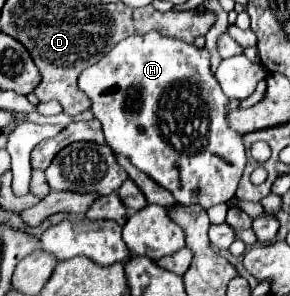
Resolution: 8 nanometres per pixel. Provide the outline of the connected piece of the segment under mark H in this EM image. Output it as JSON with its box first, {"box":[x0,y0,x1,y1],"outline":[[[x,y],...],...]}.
{"box":[79,31,247,209],"outline":[[[151,31],[147,35],[131,35],[123,41],[119,41],[101,61],[97,61],[95,65],[87,67],[81,75],[79,75],[79,89],[89,97],[91,101],[91,113],[93,117],[101,123],[103,135],[105,135],[105,143],[111,147],[111,151],[115,155],[123,155],[129,159],[129,163],[143,171],[145,175],[149,175],[157,185],[161,185],[163,189],[171,191],[173,197],[181,203],[181,205],[201,205],[203,209],[209,209],[213,205],[219,203],[229,203],[235,197],[235,189],[239,185],[239,179],[243,175],[243,169],[247,165],[247,157],[245,157],[245,145],[241,143],[241,133],[233,131],[227,123],[227,113],[229,113],[229,97],[223,95],[213,71],[211,71],[211,61],[209,61],[209,53],[205,49],[197,49],[193,43],[185,43],[173,37],[165,37],[157,31]]]}

